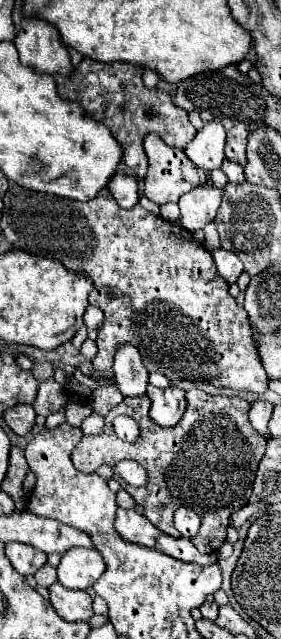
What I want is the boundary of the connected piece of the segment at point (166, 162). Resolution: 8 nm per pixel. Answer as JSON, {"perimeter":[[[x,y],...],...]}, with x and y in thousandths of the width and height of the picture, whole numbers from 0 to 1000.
{"perimeter":[[[527,210],[512,219],[512,232],[527,241],[527,272],[512,279],[512,307],[555,319],[591,316],[633,316],[648,304],[676,300],[676,294],[705,294],[705,288],[740,285],[740,272],[712,263],[690,263],[690,257],[655,244],[655,235],[591,228],[562,210]]]}

